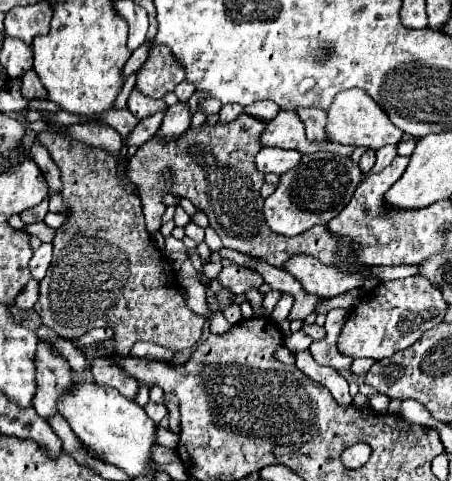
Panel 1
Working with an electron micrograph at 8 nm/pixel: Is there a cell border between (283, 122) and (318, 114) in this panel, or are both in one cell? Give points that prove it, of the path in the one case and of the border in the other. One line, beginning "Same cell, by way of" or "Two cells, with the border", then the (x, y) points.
Two cells, with the border (296, 112), (297, 116), (300, 116), (301, 122), (305, 125), (305, 134), (309, 142), (324, 143), (329, 141)

